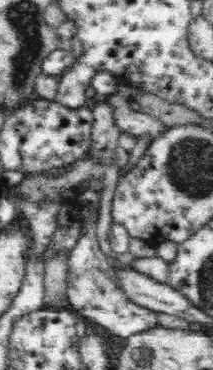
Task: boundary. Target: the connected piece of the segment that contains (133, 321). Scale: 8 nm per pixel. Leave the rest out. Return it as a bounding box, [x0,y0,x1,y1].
[67,188,158,338]

